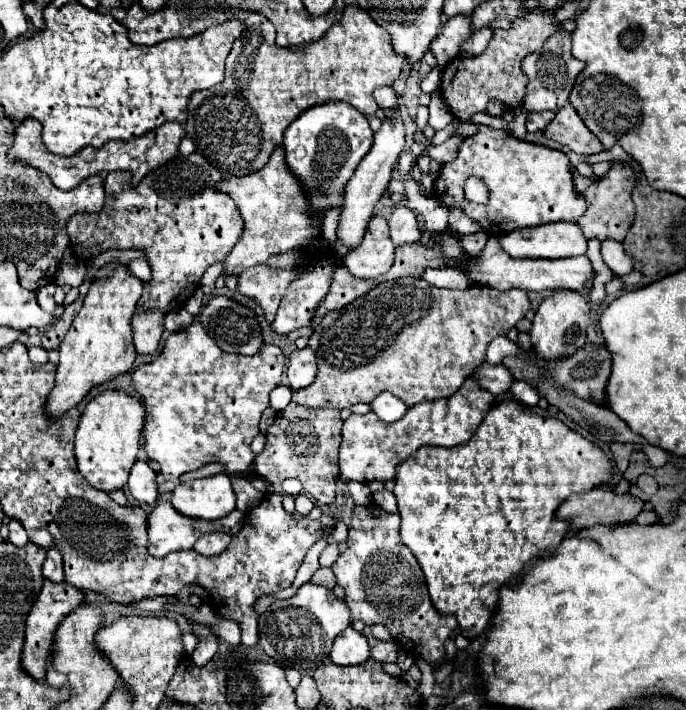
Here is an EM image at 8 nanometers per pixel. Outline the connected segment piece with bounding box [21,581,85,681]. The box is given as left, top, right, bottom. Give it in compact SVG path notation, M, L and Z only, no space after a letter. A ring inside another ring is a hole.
M45 581L43 589L37 597L37 601L33 603L27 621L25 621L25 645L23 645L23 653L21 653L21 667L27 675L31 675L33 679L41 681L45 679L45 663L51 655L51 643L53 643L53 633L59 625L59 621L73 609L77 609L79 605L85 603L85 595L69 585L69 583L53 583L53 581Z

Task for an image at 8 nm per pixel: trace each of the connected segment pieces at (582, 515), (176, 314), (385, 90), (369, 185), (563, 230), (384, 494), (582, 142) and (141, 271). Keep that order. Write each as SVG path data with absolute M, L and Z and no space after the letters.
M591 489L587 493L573 493L559 507L557 517L569 519L575 529L585 529L597 523L625 525L633 523L643 511L643 501L633 495L617 495L611 489Z
M175 309L175 311L169 311L165 315L165 329L167 331L179 331L179 329L185 329L193 323L193 315L187 313L187 309Z
M379 87L375 91L375 101L381 109L393 109L397 105L397 95L391 87Z
M393 109L393 113L389 117L383 119L381 129L375 133L375 143L369 149L369 153L361 159L359 167L355 169L347 189L345 189L345 203L343 203L343 211L341 211L341 221L339 221L339 231L337 231L337 239L343 241L345 245L359 245L363 235L365 235L365 227L373 215L375 203L381 199L385 185L391 179L391 171L393 165L397 163L401 151L405 145L405 127L403 127L403 119L399 115L397 109Z
M557 221L527 229L517 229L501 237L501 245L509 255L533 259L559 259L585 255L587 239L573 221Z
M379 489L373 493L373 501L375 505L379 505L383 511L389 511L389 513L397 513L397 499L391 491L387 489Z
M567 103L561 111L557 111L555 119L545 127L545 137L561 145L567 145L571 151L579 155L593 155L603 151L603 145L585 127L585 123L579 119L571 103Z
M133 259L133 261L129 263L129 271L131 271L141 283L149 281L149 265L145 263L145 259Z

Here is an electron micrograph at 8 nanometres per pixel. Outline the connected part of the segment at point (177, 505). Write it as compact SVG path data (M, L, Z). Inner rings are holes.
M225 473L179 483L171 495L171 505L177 513L191 519L223 519L235 509L231 479Z

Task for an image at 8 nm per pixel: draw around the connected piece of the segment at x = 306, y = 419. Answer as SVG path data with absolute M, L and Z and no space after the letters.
M289 403L283 411L277 413L275 423L269 427L265 449L255 457L255 473L273 485L295 477L319 505L331 505L337 495L341 425L343 421L339 419L337 409L309 409L297 403Z

